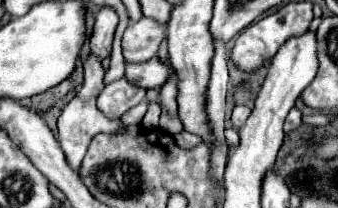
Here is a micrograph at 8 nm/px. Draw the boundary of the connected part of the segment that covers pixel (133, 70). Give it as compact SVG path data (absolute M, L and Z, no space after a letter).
M153 57L151 61L145 61L145 63L133 63L133 65L127 65L127 71L125 71L125 77L129 83L133 85L139 85L143 89L159 89L165 81L167 81L167 75L171 75L171 69L167 65L163 65L157 57Z

